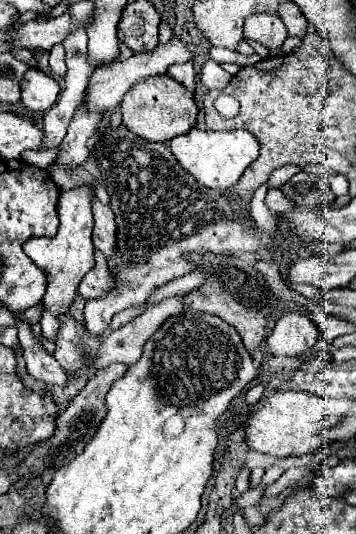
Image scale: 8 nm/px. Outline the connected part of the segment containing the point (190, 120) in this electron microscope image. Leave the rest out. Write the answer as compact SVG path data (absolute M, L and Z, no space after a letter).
M154 76L148 80L140 80L136 88L130 88L120 102L122 124L134 132L136 136L148 142L168 142L184 132L188 132L196 124L198 106L194 104L194 92L172 80L170 76Z

